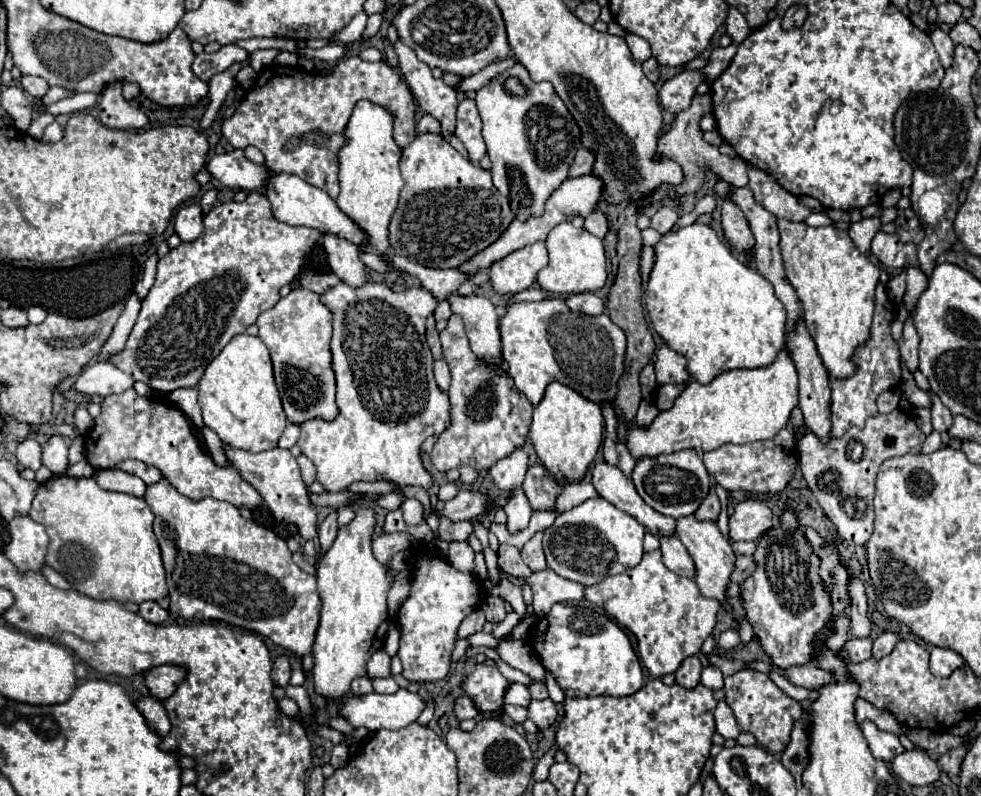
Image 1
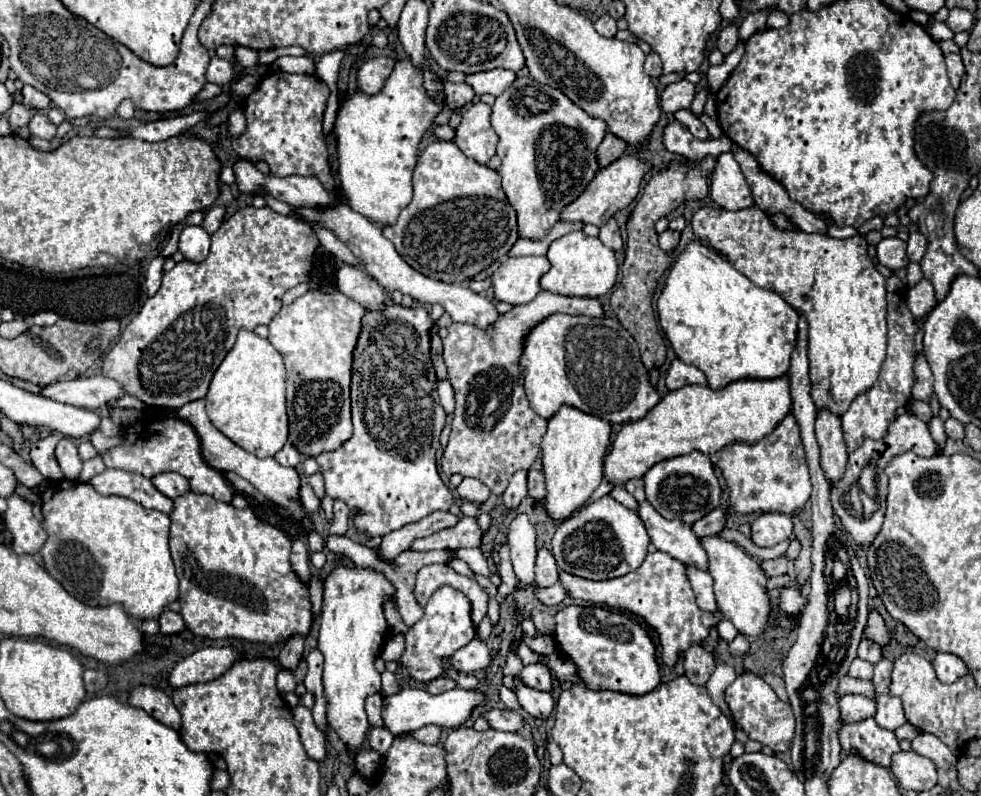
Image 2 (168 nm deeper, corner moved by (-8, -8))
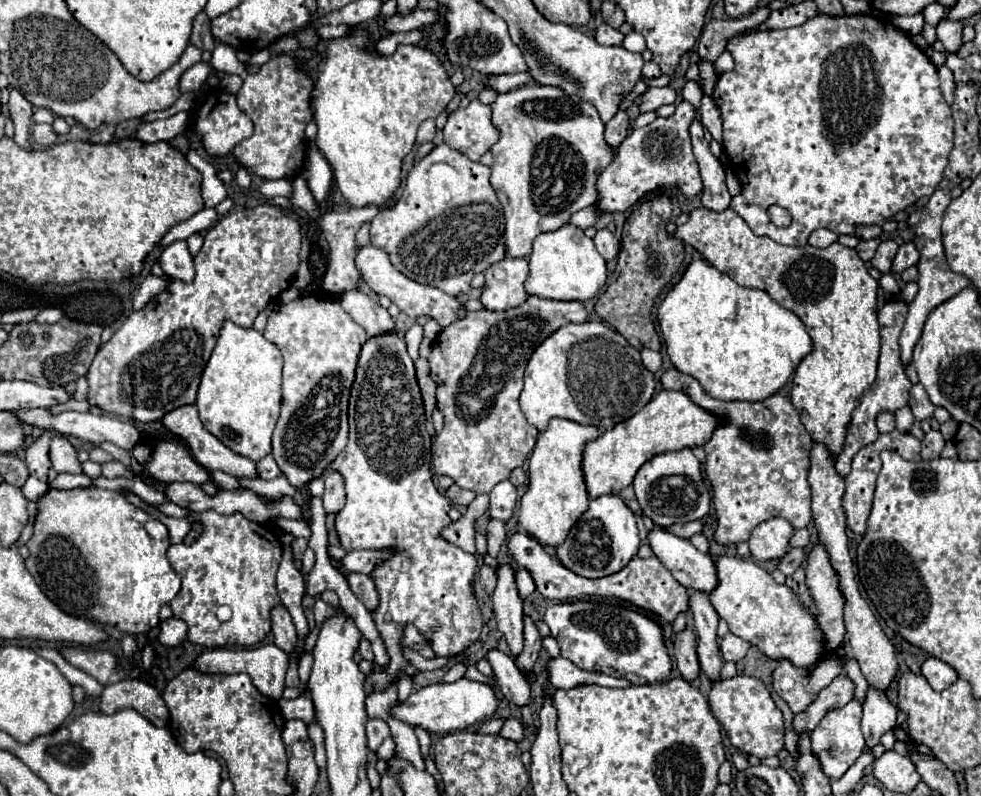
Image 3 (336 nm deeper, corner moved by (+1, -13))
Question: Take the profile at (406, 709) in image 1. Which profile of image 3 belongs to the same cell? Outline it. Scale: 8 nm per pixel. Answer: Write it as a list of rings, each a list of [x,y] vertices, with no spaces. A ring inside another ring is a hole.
[[[461,677],[453,683],[435,683],[411,693],[405,703],[395,703],[393,715],[411,727],[421,725],[431,733],[453,733],[489,719],[497,711],[497,705],[499,699],[491,685]]]

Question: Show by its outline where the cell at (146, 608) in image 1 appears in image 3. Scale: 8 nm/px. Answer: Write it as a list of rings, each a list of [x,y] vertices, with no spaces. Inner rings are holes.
[[[171,617],[171,619],[167,619],[167,621],[161,621],[159,627],[161,627],[161,629],[159,629],[159,637],[157,637],[157,639],[159,639],[163,645],[175,647],[175,645],[179,645],[179,643],[187,637],[187,623],[185,623],[183,619]]]

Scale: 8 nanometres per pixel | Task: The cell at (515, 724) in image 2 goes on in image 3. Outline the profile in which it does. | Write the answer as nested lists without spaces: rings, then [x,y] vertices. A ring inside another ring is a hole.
[[[507,719],[499,735],[503,735],[505,739],[511,739],[511,741],[521,741],[523,739],[523,725],[517,719]]]

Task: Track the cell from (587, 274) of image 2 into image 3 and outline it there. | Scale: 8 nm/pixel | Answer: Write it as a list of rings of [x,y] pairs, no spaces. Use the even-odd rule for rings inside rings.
[[[567,223],[555,231],[541,233],[533,241],[533,253],[529,257],[529,275],[525,279],[525,291],[543,299],[563,299],[563,301],[587,301],[597,295],[597,291],[607,281],[605,259],[599,255],[593,239],[589,239],[583,229]]]

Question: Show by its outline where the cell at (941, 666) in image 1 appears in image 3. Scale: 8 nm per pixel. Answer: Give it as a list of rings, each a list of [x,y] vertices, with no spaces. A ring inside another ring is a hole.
[[[929,657],[929,659],[921,665],[921,675],[929,681],[929,685],[931,685],[935,691],[949,689],[949,687],[957,681],[957,671],[955,671],[953,667],[949,667],[947,663],[935,659],[935,657]]]

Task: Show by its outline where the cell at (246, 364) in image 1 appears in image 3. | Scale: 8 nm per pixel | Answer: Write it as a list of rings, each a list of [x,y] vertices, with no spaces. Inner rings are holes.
[[[225,321],[201,375],[195,405],[203,427],[231,451],[255,463],[271,453],[271,433],[281,405],[281,367],[281,351],[263,333]]]

